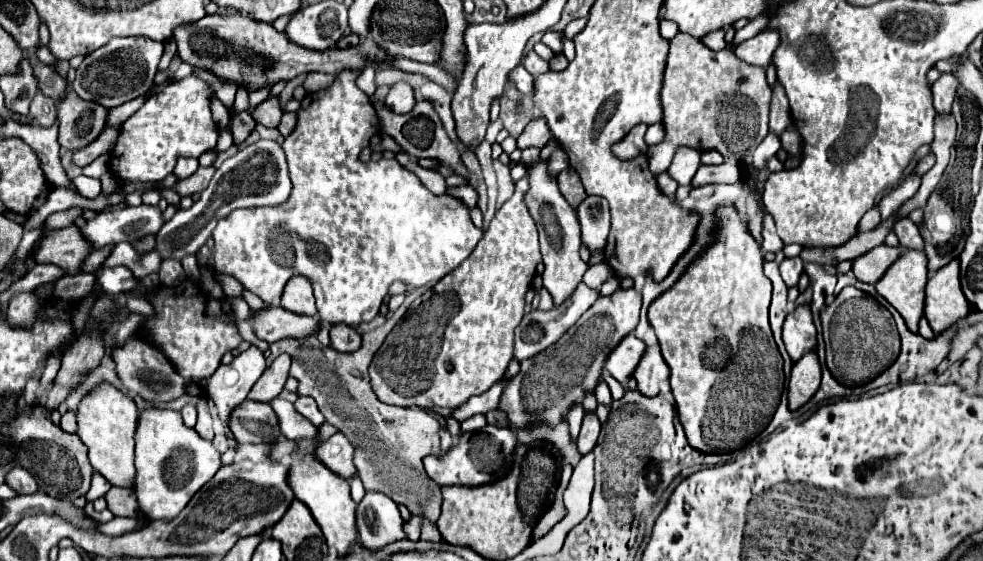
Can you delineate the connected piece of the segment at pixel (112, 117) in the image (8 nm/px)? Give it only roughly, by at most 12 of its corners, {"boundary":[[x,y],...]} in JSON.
{"boundary":[[146,97],[110,109],[106,115],[106,127],[122,127]]}

